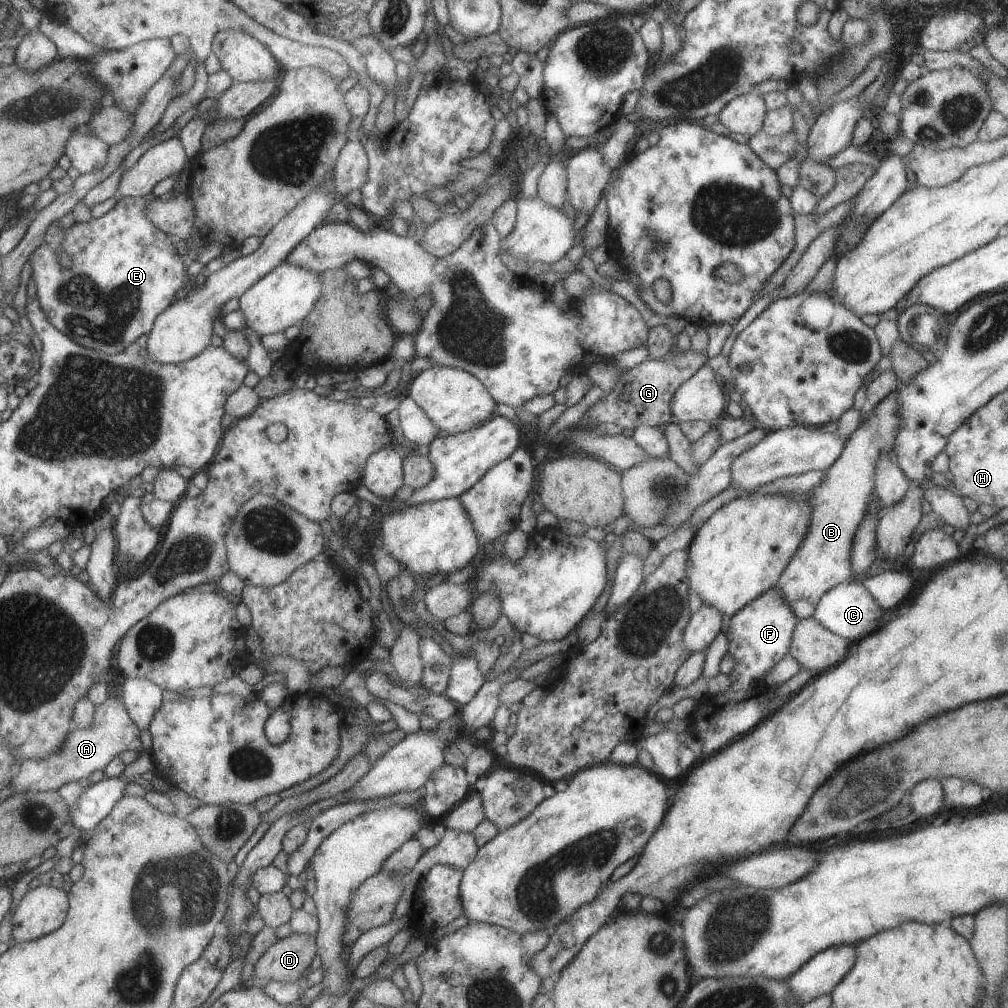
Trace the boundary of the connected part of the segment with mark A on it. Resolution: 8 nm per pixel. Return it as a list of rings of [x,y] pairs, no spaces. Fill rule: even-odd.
[[[109,696],[97,706],[91,727],[81,729],[73,725],[66,742],[48,758],[26,759],[18,764],[18,770],[9,782],[12,794],[26,791],[58,791],[67,782],[88,778],[96,770],[104,769],[114,757],[124,750],[141,753],[143,748],[140,731],[130,718],[123,702]]]

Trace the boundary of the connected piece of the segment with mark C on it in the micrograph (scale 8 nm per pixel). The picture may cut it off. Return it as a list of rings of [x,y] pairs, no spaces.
[[[840,583],[822,595],[816,607],[814,618],[829,631],[836,633],[849,644],[858,643],[869,634],[878,630],[884,622],[882,618],[883,608],[875,602],[874,597],[863,584]]]

